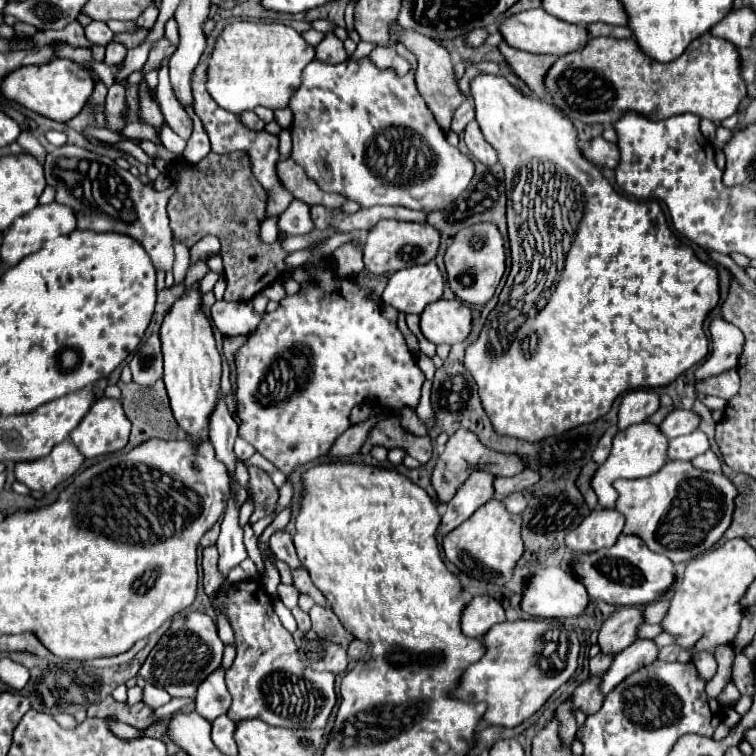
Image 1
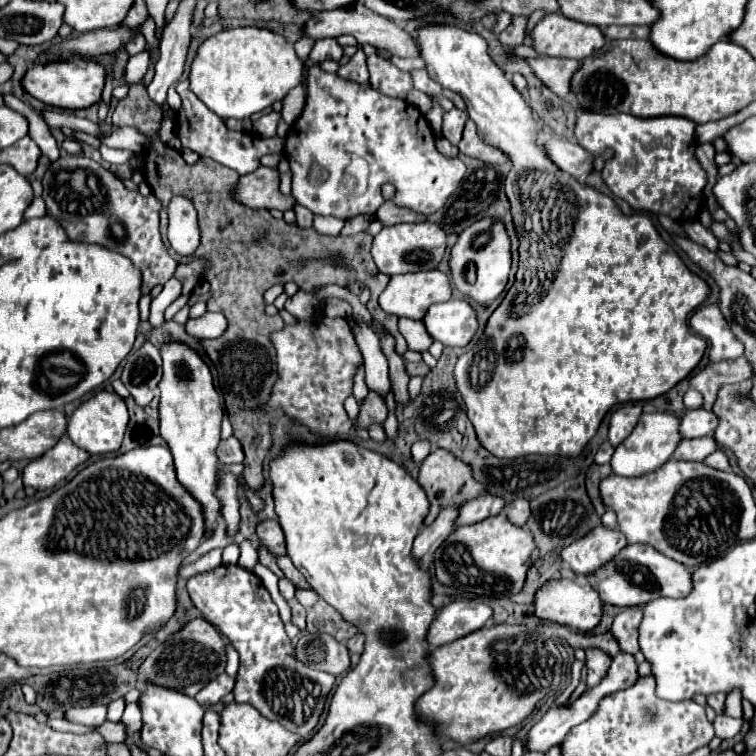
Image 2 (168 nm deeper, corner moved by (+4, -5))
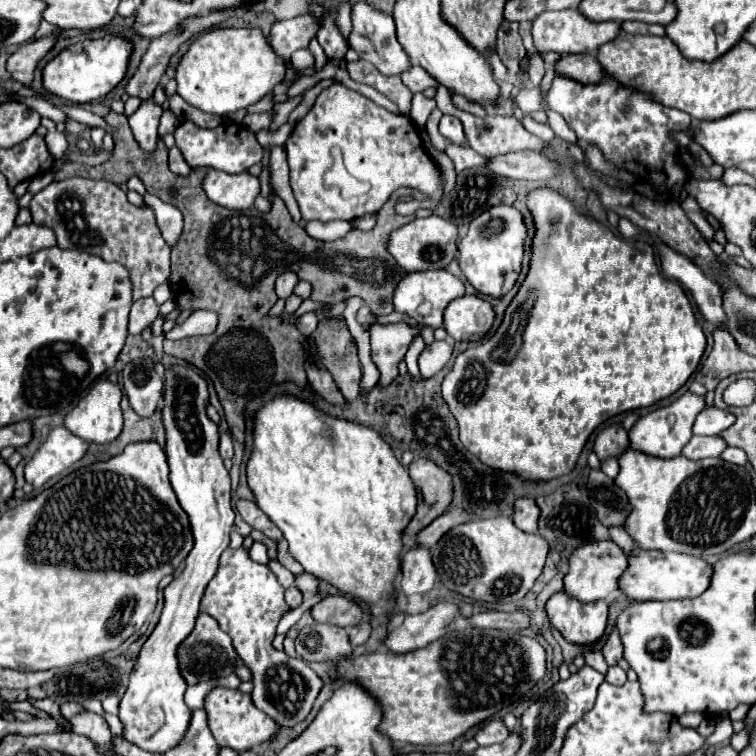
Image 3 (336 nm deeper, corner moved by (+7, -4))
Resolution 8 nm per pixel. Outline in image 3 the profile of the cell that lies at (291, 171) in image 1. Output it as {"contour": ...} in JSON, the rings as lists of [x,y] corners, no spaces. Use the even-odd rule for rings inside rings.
{"contour":[[[212,170],[204,178],[202,186],[212,202],[228,210],[252,208],[254,200],[260,196],[260,180],[250,172],[226,174],[220,170]]]}

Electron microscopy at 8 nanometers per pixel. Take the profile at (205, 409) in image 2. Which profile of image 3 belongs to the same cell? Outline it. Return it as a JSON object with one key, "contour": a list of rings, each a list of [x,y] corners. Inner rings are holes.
{"contour":[[[168,366],[164,372],[164,406],[162,406],[162,424],[166,430],[166,456],[168,456],[168,466],[170,466],[170,482],[172,488],[178,496],[180,506],[186,510],[190,516],[190,526],[194,534],[194,548],[186,558],[184,570],[164,588],[164,610],[160,616],[158,626],[146,640],[146,644],[140,650],[140,656],[136,660],[134,672],[130,674],[130,686],[120,702],[120,720],[124,722],[124,738],[136,746],[140,746],[146,752],[158,752],[164,754],[170,748],[176,748],[180,740],[184,738],[192,712],[184,702],[184,692],[186,692],[186,682],[180,676],[178,670],[178,660],[176,660],[176,648],[178,644],[192,632],[194,620],[198,616],[198,606],[200,598],[204,594],[204,588],[212,580],[218,568],[218,558],[226,550],[230,542],[230,530],[234,524],[234,510],[230,502],[230,476],[228,470],[222,464],[220,452],[218,452],[218,438],[220,430],[218,426],[208,418],[206,406],[210,404],[208,398],[208,384],[206,380],[192,368],[192,366]]]}

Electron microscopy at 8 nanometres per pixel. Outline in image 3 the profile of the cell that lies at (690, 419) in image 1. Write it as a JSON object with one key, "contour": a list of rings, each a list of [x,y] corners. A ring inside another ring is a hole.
{"contour":[[[716,406],[712,408],[704,408],[696,420],[694,420],[694,426],[692,426],[692,434],[698,434],[698,436],[714,436],[714,434],[720,434],[722,430],[726,430],[728,426],[734,424],[734,416],[730,412],[724,412]]]}

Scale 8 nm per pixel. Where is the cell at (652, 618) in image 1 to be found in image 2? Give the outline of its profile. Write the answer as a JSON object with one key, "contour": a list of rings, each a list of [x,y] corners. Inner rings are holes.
{"contour":[[[629,607],[623,609],[613,625],[611,625],[611,633],[619,645],[621,651],[627,651],[631,655],[635,655],[639,651],[639,643],[637,643],[637,625],[641,621],[641,609],[639,607]]]}

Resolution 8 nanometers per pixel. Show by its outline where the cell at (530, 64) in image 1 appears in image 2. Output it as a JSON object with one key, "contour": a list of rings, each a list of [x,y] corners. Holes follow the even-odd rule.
{"contour":[[[557,57],[529,59],[529,65],[533,67],[535,75],[559,97],[565,97],[569,93],[571,73],[579,69],[577,59],[557,59]]]}

